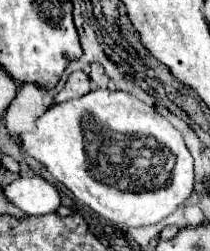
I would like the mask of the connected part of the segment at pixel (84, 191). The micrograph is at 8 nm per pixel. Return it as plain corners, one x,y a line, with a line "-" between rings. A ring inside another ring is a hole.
93,89
79,99
55,103
35,121
35,131
21,133
19,141
29,157
47,167
81,203
111,223
129,227
155,225
177,211
193,193
193,159
183,143
183,135
161,113
125,91

